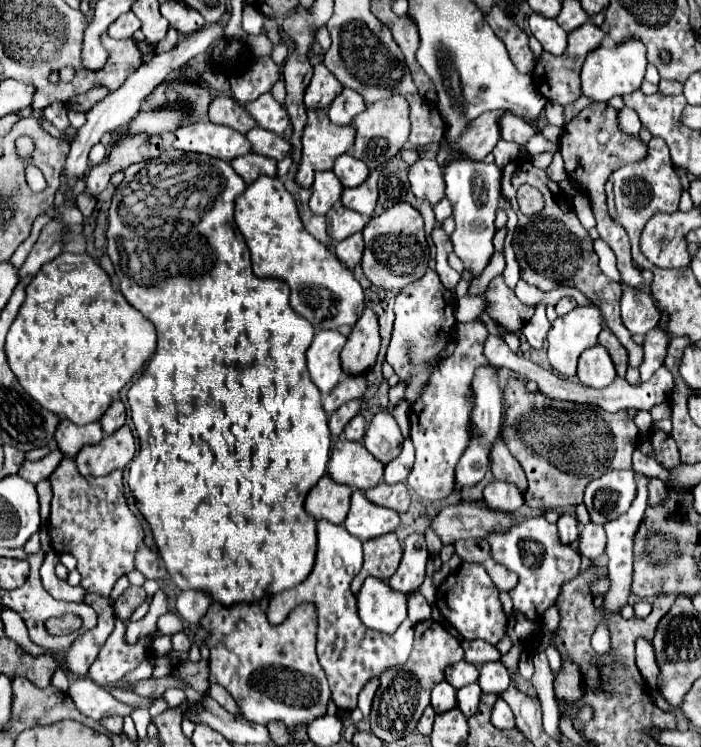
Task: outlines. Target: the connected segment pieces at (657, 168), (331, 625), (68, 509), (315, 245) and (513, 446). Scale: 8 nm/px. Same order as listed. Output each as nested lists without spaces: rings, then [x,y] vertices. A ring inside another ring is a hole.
[[[653,137],[649,141],[649,153],[643,161],[635,161],[631,165],[625,165],[617,169],[611,175],[613,181],[613,191],[615,191],[615,207],[617,207],[617,217],[615,221],[625,227],[631,239],[631,253],[633,253],[633,263],[643,267],[643,269],[653,269],[653,265],[643,257],[639,251],[639,235],[645,227],[645,223],[655,215],[655,213],[673,213],[679,209],[679,199],[681,199],[681,181],[675,173],[675,167],[669,157],[667,143],[659,137]]]
[[[325,519],[317,521],[317,535],[319,535],[319,547],[317,547],[317,563],[311,571],[311,575],[307,577],[305,583],[293,587],[291,591],[283,591],[277,593],[267,609],[267,619],[271,625],[279,625],[283,623],[283,619],[289,615],[289,611],[293,607],[297,607],[299,603],[315,603],[317,605],[317,613],[319,613],[319,633],[317,633],[317,657],[319,663],[329,679],[329,687],[333,693],[333,701],[341,711],[353,711],[357,707],[357,695],[363,689],[363,685],[375,677],[381,675],[385,669],[393,667],[393,665],[403,665],[409,659],[409,653],[413,648],[414,627],[415,625],[407,619],[403,621],[403,625],[397,629],[397,633],[393,635],[385,635],[379,631],[371,631],[367,629],[359,615],[357,615],[357,599],[351,593],[349,585],[353,581],[353,577],[359,573],[361,563],[363,563],[363,551],[361,551],[361,541],[357,537],[353,537],[351,533],[347,533],[347,529],[343,525],[333,525]]]
[[[61,461],[49,477],[53,501],[49,515],[49,535],[55,551],[69,551],[77,559],[81,587],[89,593],[109,595],[115,581],[133,571],[133,557],[145,533],[139,519],[129,511],[121,487],[121,471],[105,477],[79,475],[75,461]]]
[[[259,177],[235,199],[235,225],[251,251],[257,277],[281,279],[291,287],[291,307],[315,329],[355,325],[365,309],[365,293],[337,255],[313,239],[299,221],[295,199],[277,177]]]
[[[517,375],[505,385],[501,437],[527,475],[529,489],[525,503],[529,507],[543,507],[547,511],[579,505],[589,481],[611,469],[632,469],[633,449],[637,447],[639,435],[627,411],[607,413],[595,409],[595,405],[551,399],[527,391],[525,385],[527,381]]]

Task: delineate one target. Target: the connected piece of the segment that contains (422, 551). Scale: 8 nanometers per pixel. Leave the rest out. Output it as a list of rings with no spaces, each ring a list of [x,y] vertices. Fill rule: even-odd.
[[[411,533],[405,539],[401,565],[395,571],[395,575],[389,579],[389,587],[393,591],[399,591],[399,593],[415,591],[423,583],[423,579],[425,579],[429,557],[431,555],[427,551],[425,535],[423,533]]]

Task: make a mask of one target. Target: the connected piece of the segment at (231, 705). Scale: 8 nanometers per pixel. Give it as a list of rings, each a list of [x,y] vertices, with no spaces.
[[[213,683],[211,687],[209,687],[209,695],[223,707],[223,709],[227,709],[229,713],[233,713],[233,715],[237,715],[239,713],[239,707],[237,707],[237,703],[233,701],[233,697],[221,687],[221,685],[217,685],[217,683]]]

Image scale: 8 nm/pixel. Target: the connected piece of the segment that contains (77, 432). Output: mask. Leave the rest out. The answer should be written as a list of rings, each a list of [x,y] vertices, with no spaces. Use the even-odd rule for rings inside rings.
[[[63,419],[55,433],[55,441],[65,457],[75,457],[79,453],[79,449],[83,449],[85,445],[97,443],[101,439],[103,439],[103,431],[101,431],[99,423],[89,423],[89,425],[79,427],[79,425],[73,425],[71,421]]]

